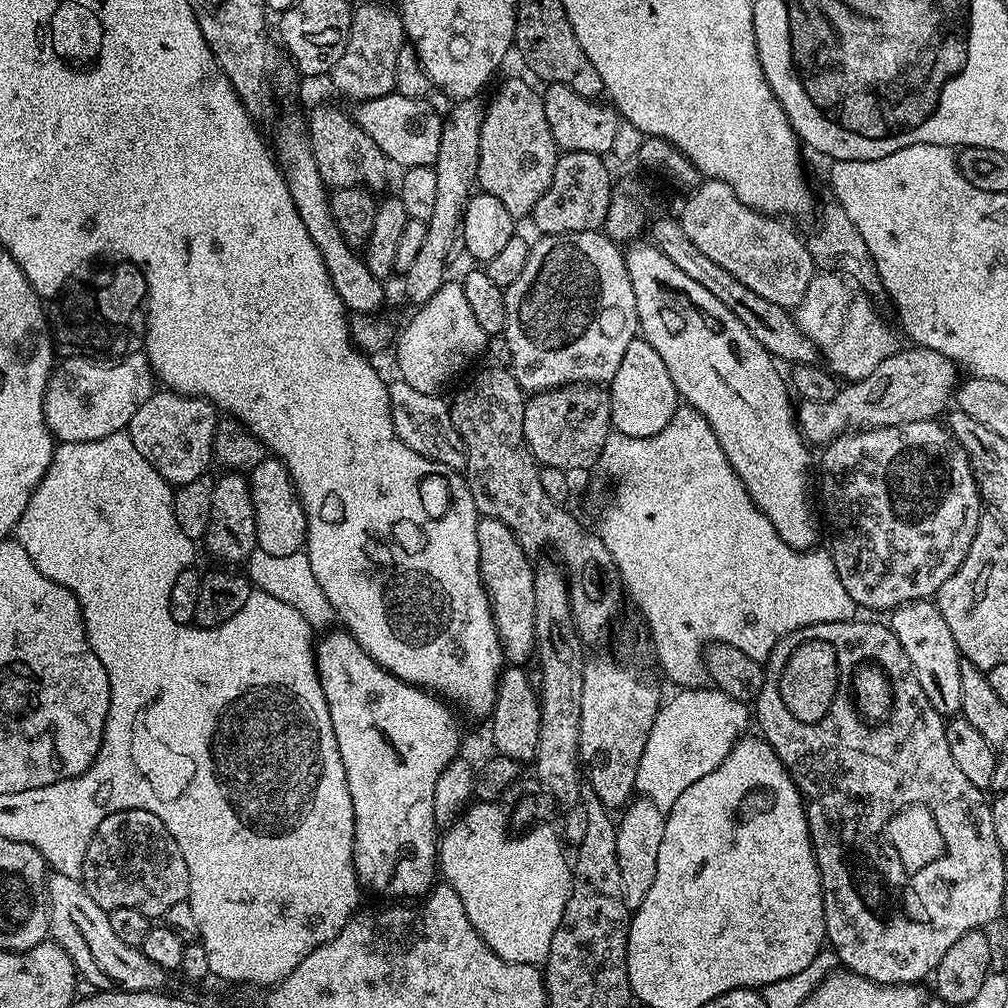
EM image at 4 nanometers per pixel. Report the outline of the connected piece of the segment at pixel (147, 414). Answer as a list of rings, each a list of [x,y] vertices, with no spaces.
[[[156,390],[142,406],[138,406],[138,410],[134,410],[134,418],[130,418],[126,431],[138,454],[142,454],[142,458],[146,458],[146,462],[150,462],[169,484],[179,486],[194,482],[194,478],[205,475],[208,467],[213,467],[212,447],[217,419],[216,405],[200,396]]]

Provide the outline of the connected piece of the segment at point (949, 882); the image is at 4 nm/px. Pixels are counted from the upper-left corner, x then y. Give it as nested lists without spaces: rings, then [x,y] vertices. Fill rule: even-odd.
[[[853,618],[842,622],[822,622],[811,624],[805,628],[786,634],[774,646],[764,664],[764,681],[762,690],[754,702],[754,720],[760,723],[759,735],[768,741],[772,749],[789,774],[792,775],[796,788],[804,798],[808,813],[808,833],[812,839],[812,849],[820,871],[820,885],[824,891],[824,917],[826,918],[826,940],[845,969],[862,978],[870,978],[875,984],[914,984],[919,985],[933,975],[946,955],[946,950],[962,938],[962,934],[983,929],[992,919],[1000,916],[1002,906],[1002,886],[1006,882],[1004,876],[1004,860],[1006,854],[1000,848],[998,838],[994,834],[992,821],[992,805],[989,797],[974,786],[958,770],[954,757],[950,755],[950,745],[946,742],[945,717],[941,716],[934,706],[930,706],[930,698],[918,686],[914,670],[910,666],[910,658],[906,658],[906,650],[902,650],[902,642],[893,634],[887,623],[875,624],[872,620]],[[864,670],[874,670],[886,682],[886,690],[890,690],[890,698],[884,702],[884,712],[878,716],[868,714],[862,704],[856,701],[856,683],[858,674]]]

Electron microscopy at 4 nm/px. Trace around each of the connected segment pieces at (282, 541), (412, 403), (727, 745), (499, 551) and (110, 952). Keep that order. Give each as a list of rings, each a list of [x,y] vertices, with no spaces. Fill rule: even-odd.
[[[266,458],[254,466],[252,472],[247,473],[250,486],[250,498],[254,502],[254,530],[256,531],[256,546],[275,557],[285,557],[301,551],[308,539],[308,515],[304,513],[302,502],[296,493],[296,487],[292,485],[292,479],[287,466],[275,458]]]
[[[393,379],[388,384],[388,397],[390,398],[390,410],[392,411],[392,421],[394,430],[398,438],[410,450],[430,458],[447,468],[462,470],[466,466],[466,454],[464,453],[464,443],[454,430],[452,421],[452,409],[447,399],[443,395],[422,394],[422,390],[414,390],[405,380]]]
[[[697,686],[680,688],[677,696],[672,696],[661,703],[658,714],[654,718],[654,726],[650,726],[650,734],[646,738],[646,750],[642,750],[642,762],[638,762],[638,778],[636,792],[643,794],[654,802],[654,806],[665,810],[672,808],[674,802],[682,795],[686,786],[694,786],[698,778],[706,778],[730,754],[737,740],[745,735],[748,720],[750,724],[749,705],[738,702],[715,686]]]
[[[481,516],[478,523],[478,550],[480,551],[480,577],[484,580],[484,588],[488,592],[488,600],[492,604],[492,620],[496,624],[496,633],[500,639],[500,648],[509,665],[524,666],[534,656],[536,647],[536,603],[534,602],[534,564],[531,564],[529,553],[514,538],[514,534],[502,522],[489,516]]]
[[[52,872],[48,878],[48,907],[53,913],[65,916],[76,927],[80,940],[86,951],[92,955],[92,960],[113,980],[113,985],[126,992],[159,992],[165,987],[165,969],[158,967],[150,958],[146,958],[143,948],[126,946],[126,942],[116,937],[110,926],[108,913],[86,894],[83,883],[75,876]]]

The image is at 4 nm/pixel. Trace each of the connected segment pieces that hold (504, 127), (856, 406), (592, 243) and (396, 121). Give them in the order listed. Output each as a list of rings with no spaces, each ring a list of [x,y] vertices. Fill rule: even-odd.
[[[508,80],[496,93],[492,96],[492,101],[487,101],[484,110],[484,121],[482,122],[482,130],[480,131],[480,141],[478,142],[478,174],[476,175],[476,182],[479,191],[490,194],[494,198],[498,198],[498,202],[502,202],[502,206],[506,206],[506,210],[510,210],[510,214],[514,218],[531,217],[534,206],[550,186],[550,182],[554,178],[554,166],[558,159],[558,149],[554,138],[550,134],[550,122],[546,122],[546,110],[544,109],[544,98],[539,91],[535,92],[530,85],[524,80]]]
[[[919,346],[901,347],[900,351],[894,353],[890,358],[886,358],[886,362],[882,362],[872,373],[866,374],[866,378],[845,383],[841,387],[840,393],[830,402],[800,400],[798,404],[800,431],[809,445],[827,446],[832,441],[839,439],[840,436],[855,433],[857,430],[889,428],[919,420],[936,420],[939,412],[943,413],[949,407],[947,404],[950,404],[958,387],[956,372],[958,373],[957,364],[950,358],[946,358],[946,354],[938,354],[938,350]]]
[[[603,231],[575,232],[574,234],[562,234],[561,236],[539,237],[537,244],[533,243],[528,250],[526,267],[522,275],[509,288],[504,289],[504,301],[506,302],[506,326],[503,336],[510,346],[510,358],[512,359],[510,371],[518,382],[518,386],[525,393],[549,392],[551,388],[561,388],[563,384],[594,384],[607,385],[618,374],[618,365],[622,362],[622,354],[626,354],[626,346],[630,346],[632,340],[637,339],[640,319],[634,302],[634,286],[630,286],[630,274],[624,261],[625,253],[617,241],[611,240]]]
[[[393,91],[388,96],[359,101],[355,105],[354,119],[356,125],[374,141],[374,146],[378,146],[378,150],[382,150],[382,154],[393,165],[400,164],[401,169],[432,166],[438,158],[444,120],[436,113],[435,106],[428,103],[427,99],[406,98]]]

